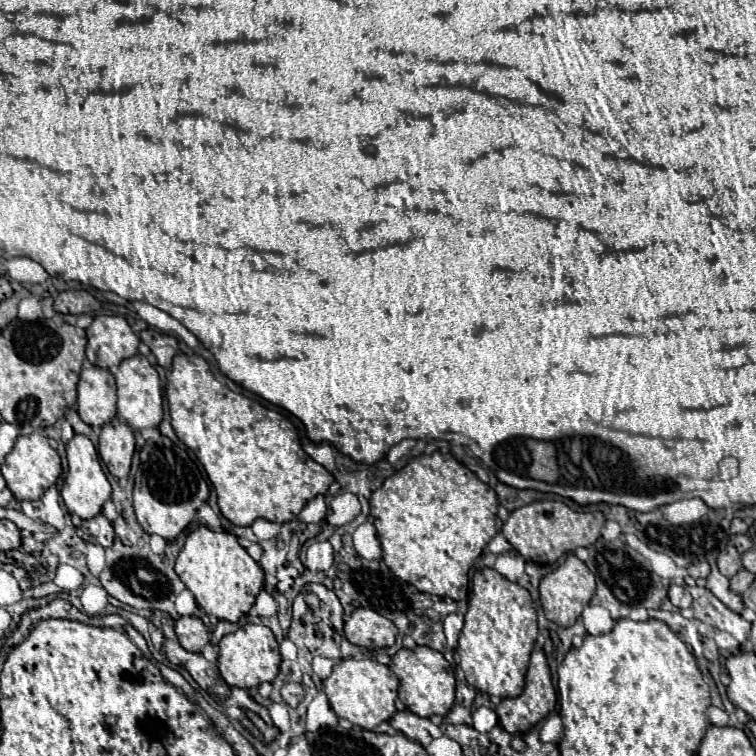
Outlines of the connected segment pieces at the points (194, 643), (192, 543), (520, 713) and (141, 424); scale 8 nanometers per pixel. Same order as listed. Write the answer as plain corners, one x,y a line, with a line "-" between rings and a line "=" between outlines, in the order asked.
195,616
179,618
175,622
175,632
177,632
179,644
189,652
201,652
203,646
209,642
209,630
=
199,526
187,536
185,546
177,556
175,572
207,616
233,624
251,610
257,594
263,588
263,570
245,552
245,548
239,546
237,538
229,532
213,532
205,526
=
535,650
531,654
529,660
529,670
525,676
525,690
521,696
517,698
505,698
497,704
495,712
499,718
499,724
509,732
509,734
527,734
537,722
541,722
549,712
555,710
557,704
557,694
555,688
551,684
551,674
549,674
549,666
545,660
545,654
541,650
=
135,354
133,358
127,358
119,364
115,370
117,380
117,412
125,424
129,424
133,430
145,430
145,428
157,428
163,418
163,394
161,394
161,382
157,370
149,364
149,360
141,354

